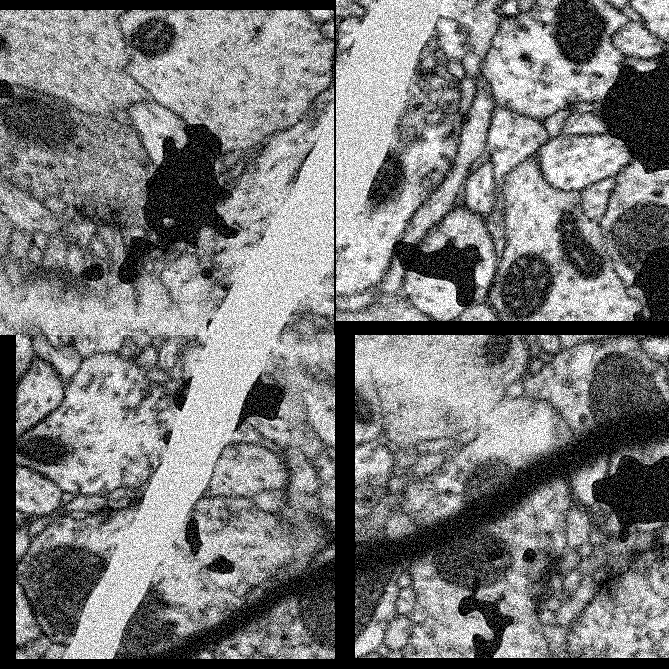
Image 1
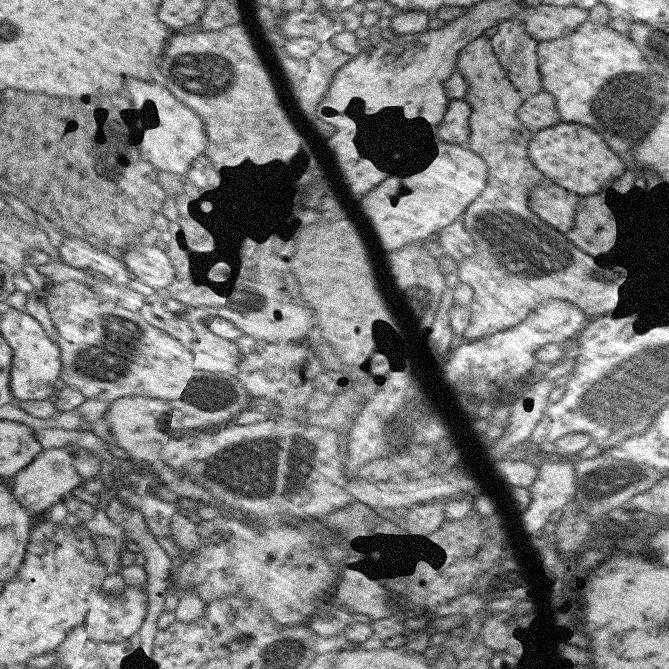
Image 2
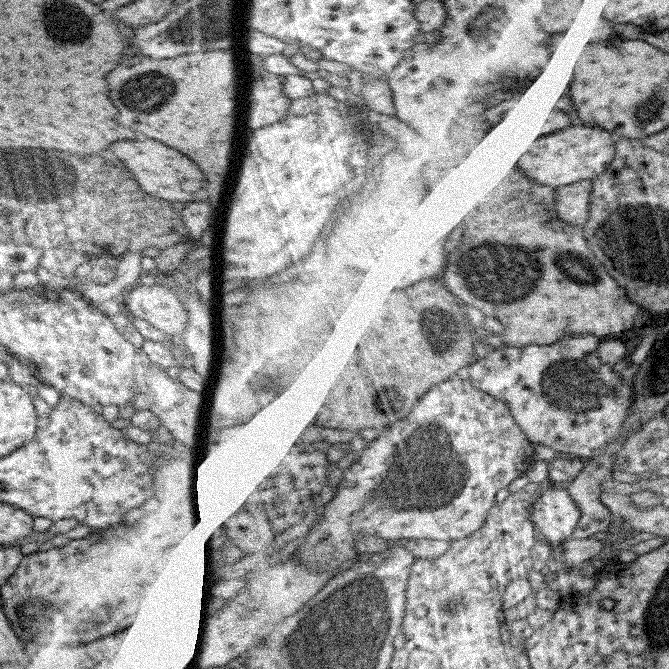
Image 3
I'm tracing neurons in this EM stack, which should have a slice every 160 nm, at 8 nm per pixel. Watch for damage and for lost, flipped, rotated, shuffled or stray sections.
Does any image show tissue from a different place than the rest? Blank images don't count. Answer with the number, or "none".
none

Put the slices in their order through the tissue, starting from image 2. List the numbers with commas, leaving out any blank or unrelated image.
2, 3, 1

